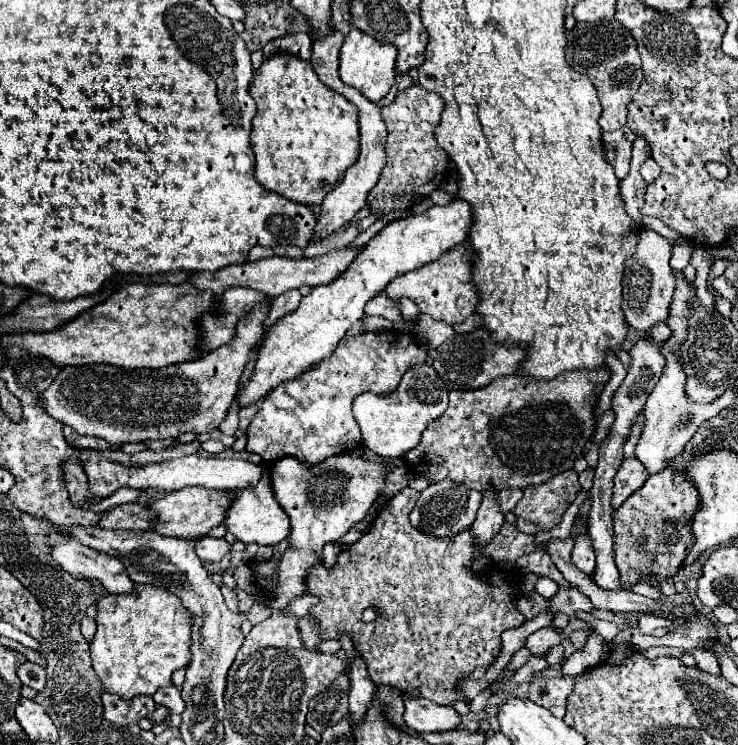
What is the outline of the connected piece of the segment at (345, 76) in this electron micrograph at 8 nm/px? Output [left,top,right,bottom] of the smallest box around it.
[340,28,396,102]

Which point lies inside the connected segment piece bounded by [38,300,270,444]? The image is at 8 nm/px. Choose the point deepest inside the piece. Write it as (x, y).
(119, 405)

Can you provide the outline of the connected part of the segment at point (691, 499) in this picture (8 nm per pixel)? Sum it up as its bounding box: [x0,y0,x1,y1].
[614,468,700,590]

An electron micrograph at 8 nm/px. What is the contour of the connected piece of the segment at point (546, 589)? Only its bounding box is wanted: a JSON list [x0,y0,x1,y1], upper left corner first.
[535,576,558,598]

